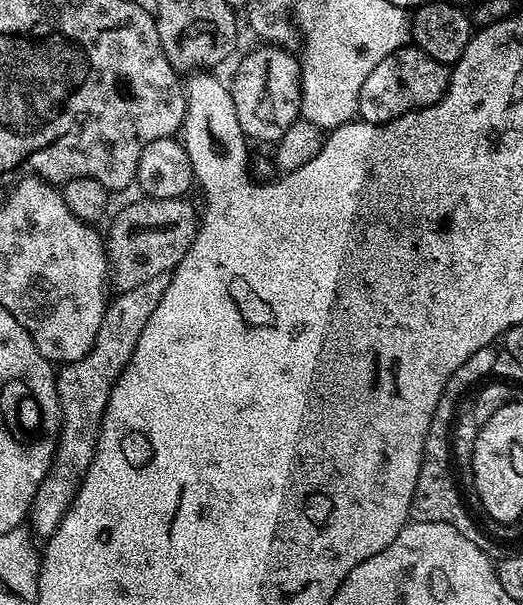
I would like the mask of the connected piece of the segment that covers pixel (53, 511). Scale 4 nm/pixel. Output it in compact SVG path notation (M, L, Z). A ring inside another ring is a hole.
M162 273L156 275L154 279L141 283L141 287L133 287L129 291L119 293L116 301L114 298L107 306L105 315L101 319L101 331L97 331L97 339L91 350L81 359L64 364L58 370L55 382L63 426L59 432L59 446L55 449L55 459L51 469L45 475L31 504L29 529L36 538L52 537L58 531L61 519L69 511L89 471L89 465L93 463L95 448L99 442L99 429L103 425L103 413L107 409L109 395L117 379L125 371L133 355L133 347L137 347L137 339L141 339L141 331L145 331L145 323L149 323L153 311L157 311L161 303L161 295L165 295L170 282L171 273Z

